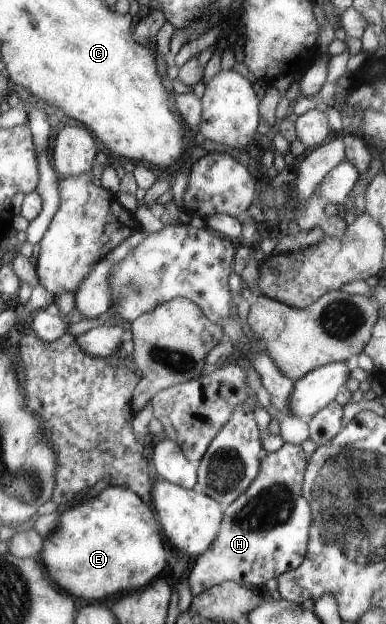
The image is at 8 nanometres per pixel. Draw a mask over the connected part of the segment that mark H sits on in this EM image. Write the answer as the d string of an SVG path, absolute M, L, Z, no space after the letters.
M284 443L277 451L266 454L266 457L261 461L260 473L249 489L240 498L225 507L221 531L216 541L204 554L196 557L187 579L193 596L228 580L246 583L247 586L252 587L256 585L262 589L262 585L268 579L296 569L305 561L310 527L313 525L310 504L302 495L307 463L306 453L302 446L292 443Z

